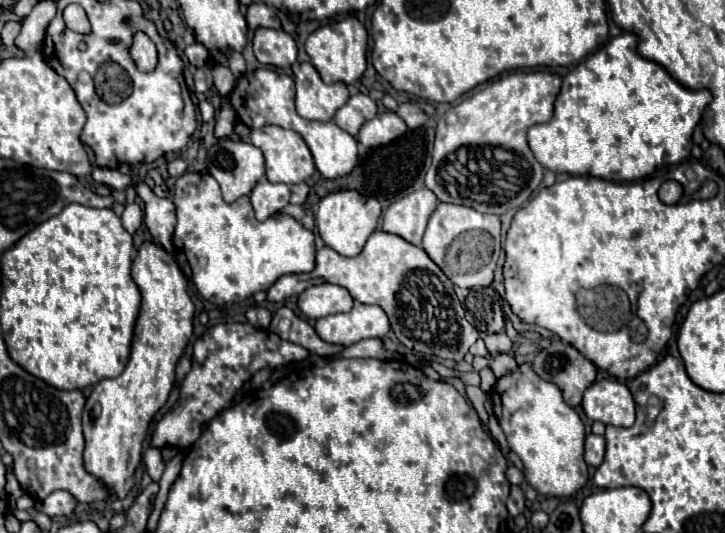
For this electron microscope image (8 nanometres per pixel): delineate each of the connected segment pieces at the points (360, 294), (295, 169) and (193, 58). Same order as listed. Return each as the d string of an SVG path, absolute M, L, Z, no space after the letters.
M375 230L361 254L345 258L335 250L323 246L315 256L317 264L309 274L287 274L267 290L267 298L284 302L291 296L300 295L305 288L331 282L349 290L349 294L363 304L377 304L389 316L395 336L415 354L461 362L469 346L479 338L477 330L465 320L455 288L443 270L425 254L423 248L405 242L401 236Z
M267 126L251 132L251 142L265 156L265 176L269 182L299 184L311 178L315 172L313 156L305 140L281 126Z
M197 42L197 44L191 44L185 48L185 56L189 58L189 62L193 66L203 66L209 58L209 48L205 48L201 42Z

